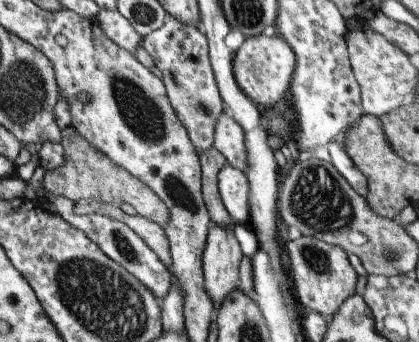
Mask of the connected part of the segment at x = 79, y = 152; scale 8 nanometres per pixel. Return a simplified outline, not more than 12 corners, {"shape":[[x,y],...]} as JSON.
{"shape":[[73,125],[45,190],[119,207],[164,225],[166,204]]}

